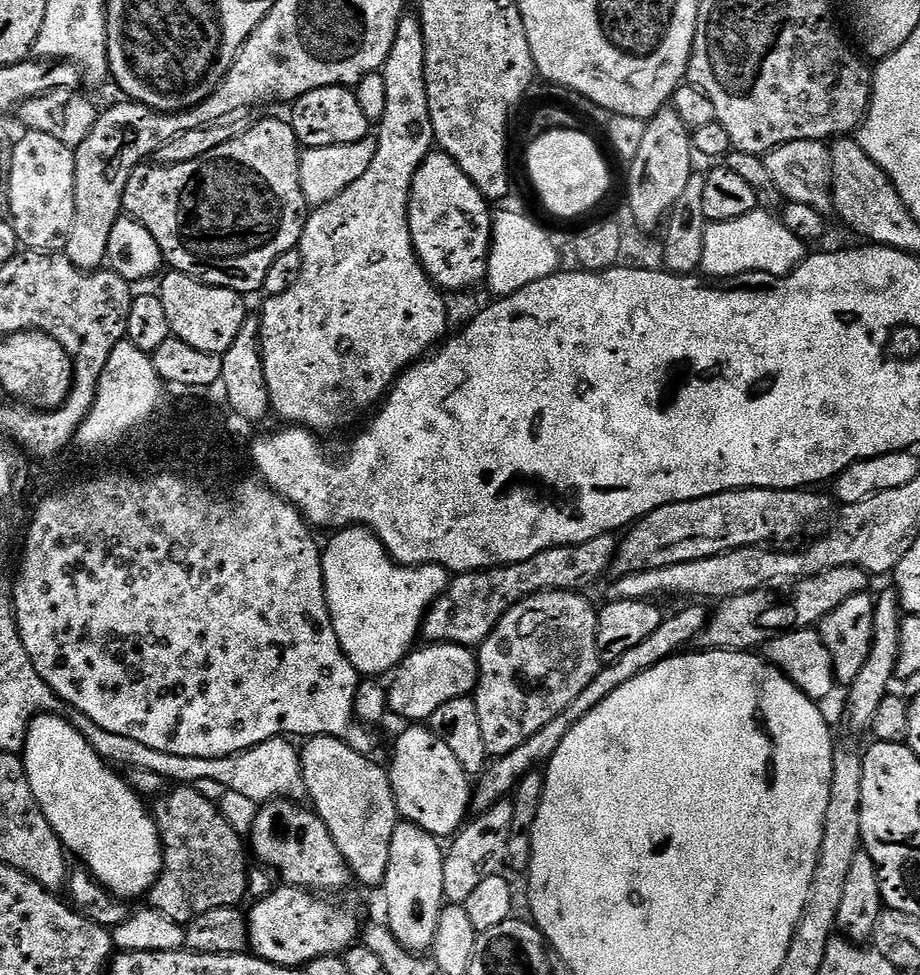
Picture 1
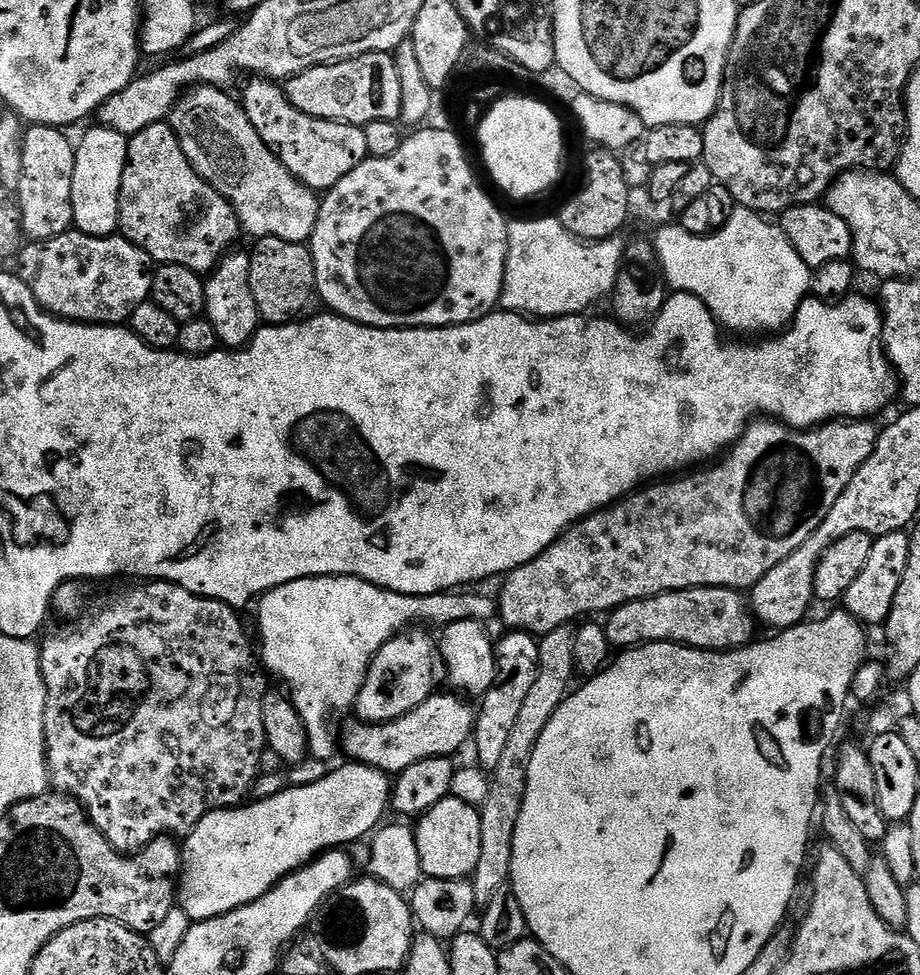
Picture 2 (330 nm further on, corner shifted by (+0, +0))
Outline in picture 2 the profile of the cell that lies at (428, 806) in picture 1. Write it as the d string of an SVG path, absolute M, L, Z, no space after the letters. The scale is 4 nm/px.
M454 795L447 796L438 806L415 821L414 831L420 870L433 880L462 880L471 877L482 855L482 822L475 804L462 802Z

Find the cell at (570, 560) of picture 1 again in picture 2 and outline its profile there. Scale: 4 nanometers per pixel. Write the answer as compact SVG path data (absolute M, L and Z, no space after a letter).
M757 418L751 421L741 434L740 439L723 453L722 458L717 459L711 466L701 467L699 470L693 471L691 474L681 475L679 478L668 478L663 482L652 482L641 487L639 490L625 496L623 500L613 504L612 507L601 508L599 512L594 512L591 516L587 516L585 520L580 520L571 528L567 528L545 552L538 554L538 558L526 562L526 566L518 566L513 572L507 573L503 577L502 583L504 585L500 588L500 594L498 593L499 622L505 624L503 626L505 629L530 632L533 636L539 638L550 634L550 630L558 630L571 625L581 618L595 617L592 616L595 612L607 614L613 608L622 606L626 602L654 598L663 592L677 592L687 588L750 590L760 581L762 574L774 570L774 566L778 566L778 562L782 562L782 558L794 554L794 550L798 550L798 546L802 546L802 542L806 542L806 538L810 538L810 534L814 534L814 530L818 530L818 526L822 526L826 514L830 514L830 510L834 510L834 502L838 502L838 498L842 498L846 486L850 486L850 478L854 478L854 474L862 466L862 462L866 462L866 458L870 458L870 454L874 454L874 446L878 442L881 429L879 427L875 428L872 424L875 423L868 418L863 420L834 420L814 428L801 430L790 428L776 418Z

